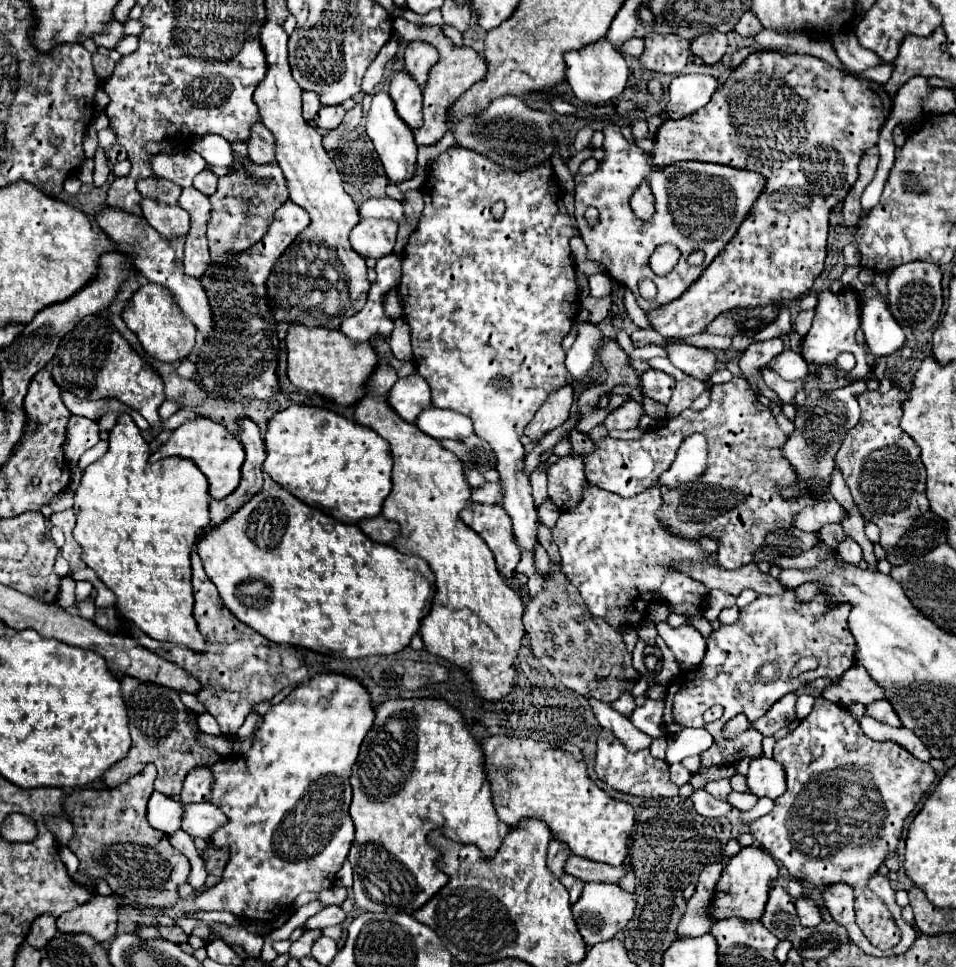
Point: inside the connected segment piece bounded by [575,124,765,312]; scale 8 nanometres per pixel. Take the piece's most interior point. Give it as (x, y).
(698, 206)

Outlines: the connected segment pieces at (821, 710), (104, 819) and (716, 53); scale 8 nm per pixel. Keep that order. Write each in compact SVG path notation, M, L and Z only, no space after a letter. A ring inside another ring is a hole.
M821 696L815 698L811 714L799 722L791 734L777 740L773 760L783 764L787 792L775 800L775 806L767 816L749 826L749 832L765 852L787 868L793 878L817 888L831 886L835 882L849 884L855 890L857 924L867 940L879 950L893 948L901 940L901 930L897 928L889 908L877 894L873 894L867 882L883 864L885 856L897 848L905 818L913 812L923 794L927 794L935 780L935 770L927 762L915 760L915 756L907 754L907 750L899 748L899 744L877 744L863 736L863 730L851 718L849 710L843 710Z
M147 764L127 784L101 790L75 790L61 802L67 820L75 828L69 848L79 858L79 872L93 886L105 880L117 896L153 910L177 902L177 886L187 882L191 870L189 860L169 844L169 838L147 824L143 806L153 794L155 776L155 766Z
M721 32L699 36L699 40L691 42L693 56L699 56L703 60L703 64L707 64L707 66L719 64L725 50L727 50L727 36Z

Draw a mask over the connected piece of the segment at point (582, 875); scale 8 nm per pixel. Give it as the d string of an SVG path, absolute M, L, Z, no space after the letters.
M571 854L565 862L565 874L571 874L583 882L615 882L615 884L619 884L623 874L627 874L627 868L629 868L627 864L609 866L609 864L591 862L587 858L579 858L575 854Z

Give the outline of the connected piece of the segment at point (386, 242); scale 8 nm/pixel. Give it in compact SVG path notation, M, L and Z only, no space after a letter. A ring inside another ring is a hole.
M363 218L351 232L351 246L363 258L383 258L393 252L397 224L393 220Z

